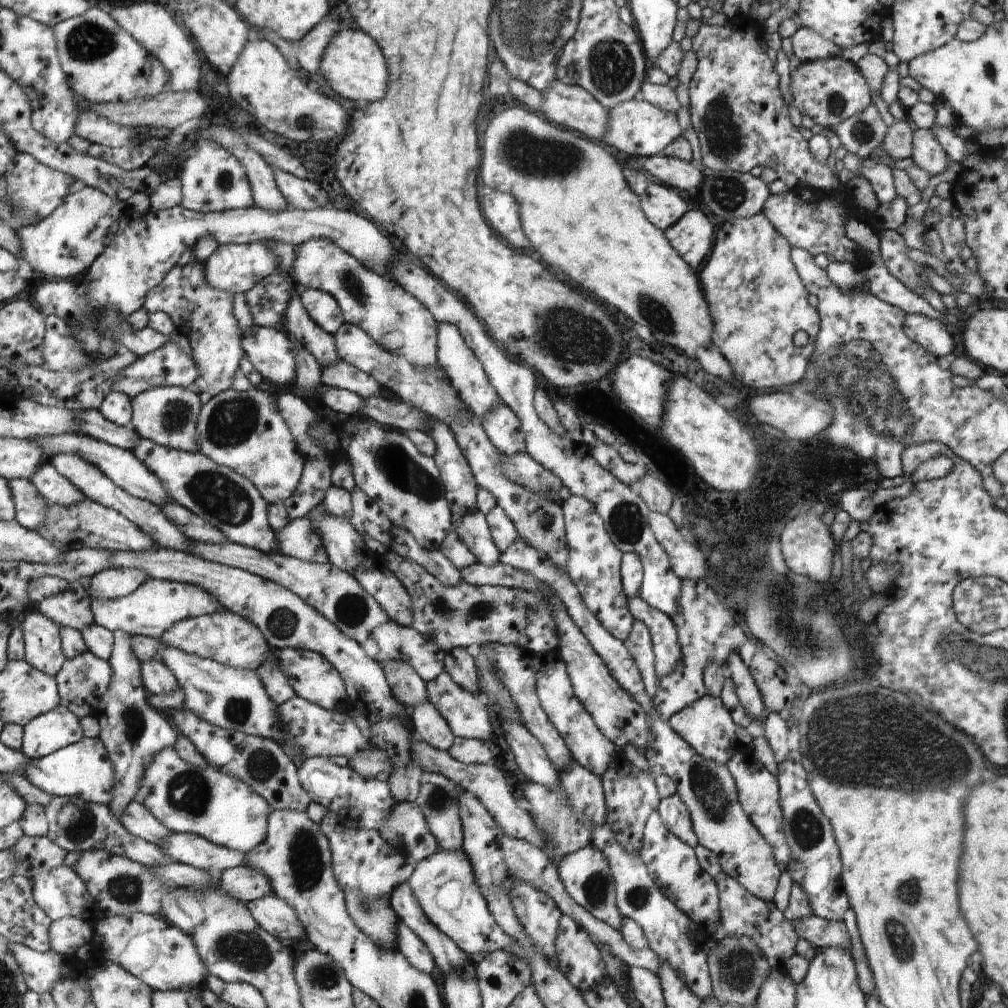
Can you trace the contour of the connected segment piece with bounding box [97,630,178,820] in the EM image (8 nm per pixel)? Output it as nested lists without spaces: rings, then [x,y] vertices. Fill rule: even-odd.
[[[116,630],[113,634],[114,648],[108,660],[112,666],[112,684],[107,693],[100,698],[101,703],[106,706],[101,715],[97,716],[101,729],[97,738],[100,738],[107,747],[108,756],[116,770],[116,786],[112,788],[114,792],[109,810],[116,820],[120,820],[126,806],[132,800],[136,800],[135,796],[144,776],[144,768],[148,766],[152,756],[156,756],[164,748],[173,748],[178,735],[166,718],[148,704],[149,695],[143,688],[140,662],[130,646],[131,636],[122,630]]]

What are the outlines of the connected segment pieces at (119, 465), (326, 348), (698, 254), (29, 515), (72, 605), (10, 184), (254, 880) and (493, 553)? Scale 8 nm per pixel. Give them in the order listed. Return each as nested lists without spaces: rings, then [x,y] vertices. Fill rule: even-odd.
[[[56,434],[56,436],[44,436],[44,438],[34,438],[38,448],[42,450],[44,456],[48,456],[53,460],[54,456],[58,454],[78,454],[80,458],[88,460],[91,464],[98,466],[110,480],[126,490],[130,496],[140,498],[152,502],[159,507],[164,504],[172,504],[174,500],[168,496],[168,490],[164,488],[164,482],[160,482],[160,478],[156,478],[156,474],[152,474],[148,470],[148,466],[144,466],[144,462],[140,462],[138,458],[130,450],[123,450],[122,448],[111,446],[106,442],[96,440],[88,434]]]
[[[298,293],[293,294],[292,300],[288,301],[286,328],[289,336],[302,348],[306,348],[321,367],[332,366],[336,360],[340,360],[340,356],[336,354],[334,336],[314,322],[304,310]]]
[[[700,210],[687,211],[674,226],[663,231],[672,248],[695,272],[709,259],[714,243],[714,225]]]
[[[11,479],[8,486],[12,490],[12,498],[16,504],[15,521],[30,531],[44,528],[44,516],[48,510],[47,501],[38,494],[32,482],[26,479]]]
[[[79,581],[70,582],[64,592],[44,598],[38,604],[38,610],[60,627],[71,627],[82,632],[94,623],[90,598]]]
[[[17,153],[12,162],[6,166],[6,196],[14,210],[26,216],[38,216],[38,221],[50,216],[62,204],[65,197],[71,193],[74,178],[70,174],[54,170],[38,162],[32,154]]]
[[[249,866],[224,870],[219,881],[224,893],[244,904],[273,894],[269,879]]]
[[[477,509],[470,510],[470,512],[466,512],[466,516],[462,514],[454,522],[452,529],[462,538],[462,542],[468,546],[468,550],[474,554],[477,563],[492,567],[500,562],[502,552],[496,548],[482,512]]]

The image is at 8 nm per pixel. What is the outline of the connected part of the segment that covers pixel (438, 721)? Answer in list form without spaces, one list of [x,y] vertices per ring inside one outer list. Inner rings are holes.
[[[429,699],[409,711],[414,711],[411,712],[410,723],[421,741],[440,751],[451,749],[455,743],[455,732]]]

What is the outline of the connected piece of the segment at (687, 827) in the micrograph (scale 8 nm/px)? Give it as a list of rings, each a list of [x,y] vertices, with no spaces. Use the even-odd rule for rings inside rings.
[[[676,793],[669,798],[662,799],[657,812],[670,834],[677,836],[692,848],[699,844],[696,833],[692,828],[689,810]]]

